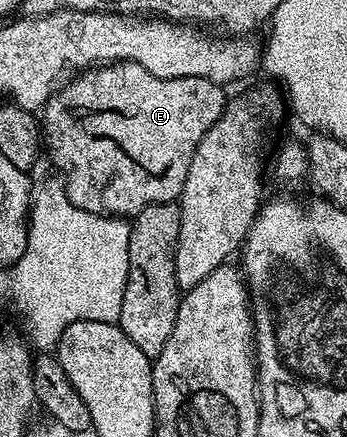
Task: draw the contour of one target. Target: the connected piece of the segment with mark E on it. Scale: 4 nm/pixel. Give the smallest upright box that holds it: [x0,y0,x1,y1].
[41,63,229,217]

